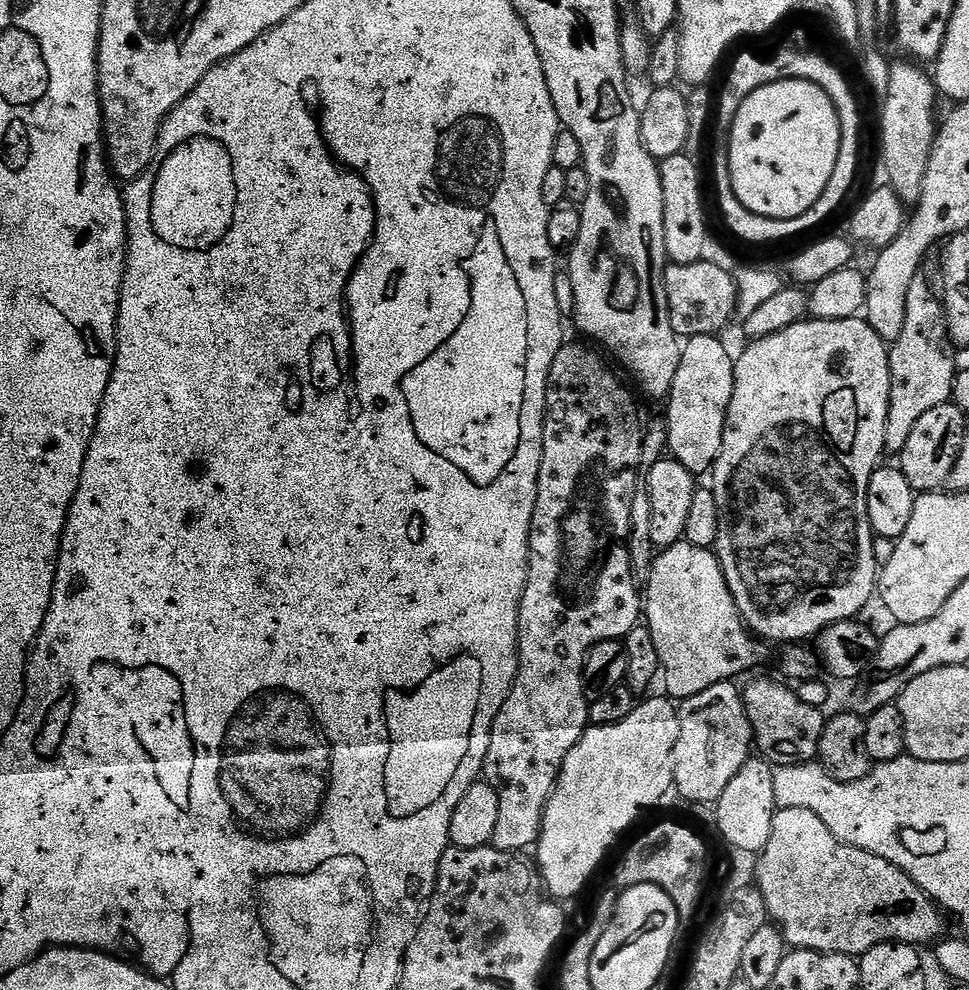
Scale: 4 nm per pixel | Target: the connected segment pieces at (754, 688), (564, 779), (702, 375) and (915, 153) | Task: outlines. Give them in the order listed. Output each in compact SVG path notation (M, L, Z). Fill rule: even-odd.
M752 680L742 688L744 709L752 723L755 747L772 766L813 763L820 755L825 713L814 706L806 706L793 689L792 692L788 689L791 687L787 683L776 680Z
M659 695L641 699L634 711L622 718L622 722L589 727L583 738L572 747L570 754L566 754L560 776L556 779L556 788L544 811L540 839L534 845L534 864L539 869L540 879L549 897L560 902L574 899L587 886L588 879L595 874L604 855L611 850L616 835L626 831L639 818L640 812L654 807L668 791L673 791L680 709L667 695Z
M694 336L683 345L678 362L678 370L674 374L672 391L666 397L668 403L668 447L671 459L682 462L686 470L694 474L711 473L717 458L722 450L724 441L724 423L728 407L734 394L734 382L736 381L736 365L733 353L728 353L726 345L716 336Z
M912 62L891 65L889 93L882 99L884 109L880 112L880 160L888 175L886 184L906 206L917 205L922 197L923 179L938 131L937 121L932 121L938 93L933 77L920 68Z

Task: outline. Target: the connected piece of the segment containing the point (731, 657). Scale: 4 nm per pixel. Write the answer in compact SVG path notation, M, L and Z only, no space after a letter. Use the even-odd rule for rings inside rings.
M687 542L665 548L653 559L652 570L647 573L646 580L646 626L652 632L654 646L658 650L663 691L673 701L683 702L694 698L694 694L702 694L702 690L710 690L710 686L735 681L735 676L758 667L767 658L769 645L753 635L740 617L713 549L699 548Z

